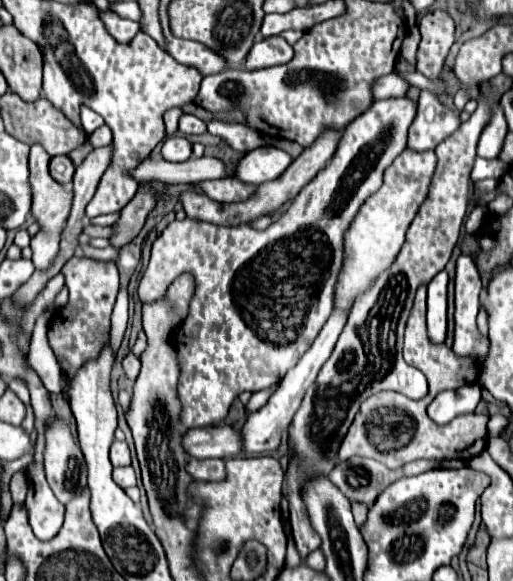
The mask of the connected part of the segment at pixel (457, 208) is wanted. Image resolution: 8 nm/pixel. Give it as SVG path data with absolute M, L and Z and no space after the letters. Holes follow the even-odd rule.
M478 97L478 109L472 117L454 131L448 139L444 139L436 149L438 167L434 171L434 179L430 181L430 191L426 195L426 203L418 209L418 215L408 227L406 243L398 253L398 259L382 273L374 283L358 297L354 303L348 323L330 355L330 359L322 365L316 381L308 387L300 409L294 415L290 425L290 437L294 439L294 463L288 467L288 489L286 499L290 503L290 525L292 537L296 543L302 561L308 553L320 547L318 533L310 527L306 507L300 499L300 485L308 477L316 473L328 475L338 463L338 447L354 421L354 415L360 409L360 403L370 395L382 389L394 389L404 393L410 399L422 399L428 393L426 377L404 363L402 359L402 335L406 327L406 319L410 315L416 289L420 285L428 285L436 273L440 273L450 253L458 241L462 221L466 217L466 207L472 197L472 163L476 157L476 145L484 125L490 119L490 107L484 97ZM298 461L304 463L304 469L298 469Z

